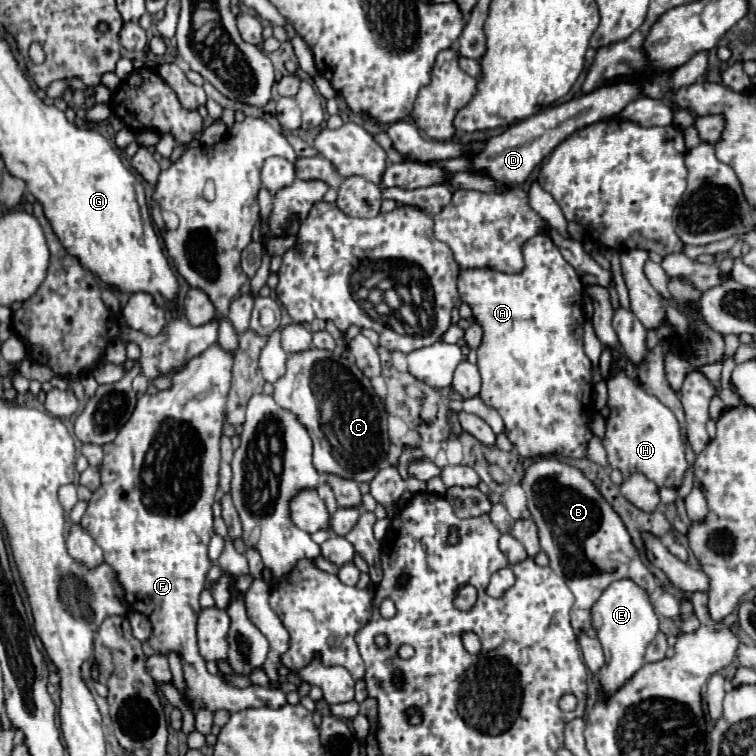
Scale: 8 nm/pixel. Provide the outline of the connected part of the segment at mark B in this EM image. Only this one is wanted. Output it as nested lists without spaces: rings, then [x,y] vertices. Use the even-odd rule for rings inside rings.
[[[540,458],[524,470],[522,488],[528,496],[532,520],[538,526],[540,546],[550,558],[550,568],[564,578],[576,598],[572,606],[572,628],[576,632],[586,632],[592,626],[592,606],[604,588],[616,580],[632,580],[648,594],[654,594],[656,576],[644,566],[624,522],[578,468],[556,458]]]

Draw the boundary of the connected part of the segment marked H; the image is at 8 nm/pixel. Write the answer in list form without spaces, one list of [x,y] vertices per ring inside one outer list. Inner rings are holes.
[[[618,370],[608,378],[608,408],[610,416],[606,420],[606,436],[602,440],[608,452],[608,464],[620,470],[624,478],[638,472],[648,476],[648,480],[660,488],[678,488],[688,462],[676,416],[658,398],[646,394],[624,370]]]

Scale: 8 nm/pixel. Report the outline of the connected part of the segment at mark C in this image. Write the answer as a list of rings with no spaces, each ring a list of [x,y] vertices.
[[[310,348],[308,352],[294,352],[286,360],[286,374],[274,382],[274,400],[294,412],[300,422],[308,428],[314,442],[314,466],[320,474],[338,474],[342,478],[362,478],[362,482],[370,482],[380,468],[388,464],[386,450],[390,446],[386,416],[388,412],[382,406],[380,396],[374,392],[370,380],[358,370],[352,358],[340,354],[340,350],[320,350]]]

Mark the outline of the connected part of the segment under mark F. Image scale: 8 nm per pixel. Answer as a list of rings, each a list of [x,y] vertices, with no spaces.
[[[214,344],[202,356],[192,358],[184,366],[184,370],[172,376],[170,390],[158,392],[154,396],[144,394],[138,400],[132,418],[120,428],[116,440],[104,446],[104,462],[100,466],[102,484],[98,490],[94,490],[92,498],[88,500],[88,508],[80,520],[80,524],[94,536],[98,546],[104,550],[104,562],[116,570],[118,580],[126,592],[128,606],[132,610],[152,608],[152,612],[148,612],[148,618],[152,622],[152,638],[148,640],[150,646],[160,654],[168,654],[170,650],[178,652],[192,708],[208,708],[210,712],[238,712],[258,706],[280,708],[286,704],[286,696],[282,690],[264,688],[258,684],[238,688],[230,684],[224,676],[210,674],[196,644],[196,620],[202,610],[198,604],[198,596],[206,588],[206,572],[212,566],[208,558],[208,542],[214,534],[212,504],[218,492],[222,412],[230,388],[230,370],[232,354],[224,352],[218,344]]]

